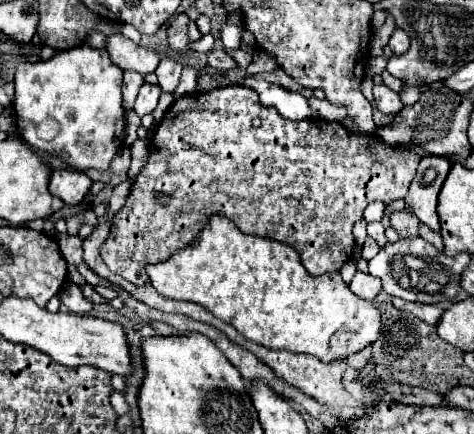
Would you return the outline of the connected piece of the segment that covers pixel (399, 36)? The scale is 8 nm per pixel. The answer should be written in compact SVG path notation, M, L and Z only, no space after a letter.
M396 28L390 36L388 46L393 55L404 54L406 48L410 46L410 36L408 36L408 32L404 32L402 28Z

